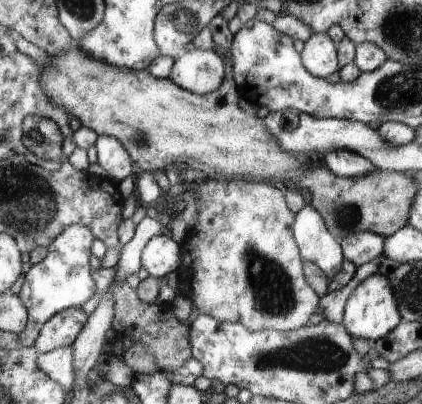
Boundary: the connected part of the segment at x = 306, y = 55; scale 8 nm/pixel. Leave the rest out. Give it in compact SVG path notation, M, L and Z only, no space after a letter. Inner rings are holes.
M315 32L304 42L301 57L309 73L317 77L329 77L340 70L338 43L327 32Z

